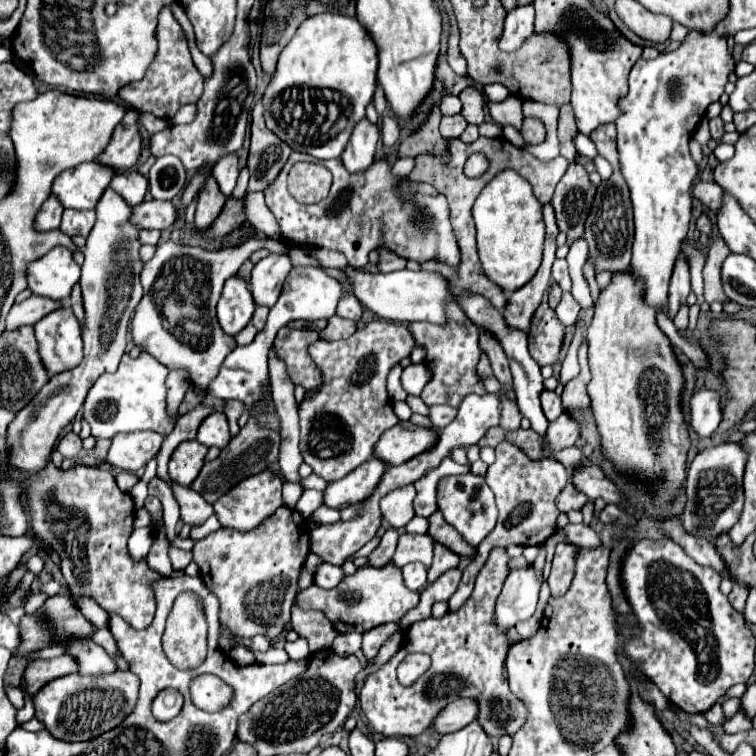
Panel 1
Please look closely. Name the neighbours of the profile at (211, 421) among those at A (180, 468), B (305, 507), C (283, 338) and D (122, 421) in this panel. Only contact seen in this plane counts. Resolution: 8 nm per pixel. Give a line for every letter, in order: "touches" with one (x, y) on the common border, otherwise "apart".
A: touches (200, 443)
B: apart
C: apart
D: apart

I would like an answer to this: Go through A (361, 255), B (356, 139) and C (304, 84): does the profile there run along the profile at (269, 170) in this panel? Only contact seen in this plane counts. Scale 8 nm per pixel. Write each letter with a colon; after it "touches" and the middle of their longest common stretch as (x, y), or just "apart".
A: touches (278, 173)
B: apart
C: touches (276, 135)

